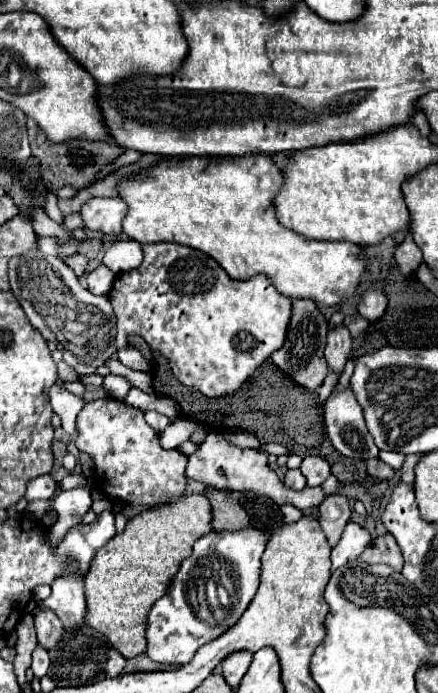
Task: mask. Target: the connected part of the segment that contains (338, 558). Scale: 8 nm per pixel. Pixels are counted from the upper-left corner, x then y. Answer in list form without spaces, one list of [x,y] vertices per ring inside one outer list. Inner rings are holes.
[[[348,523],[342,533],[342,539],[332,549],[332,571],[338,569],[340,565],[348,563],[350,559],[358,557],[370,545],[370,541],[372,541],[372,537],[362,525]]]

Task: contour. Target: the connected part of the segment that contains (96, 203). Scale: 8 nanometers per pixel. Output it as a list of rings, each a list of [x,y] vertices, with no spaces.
[[[92,197],[82,205],[80,213],[86,229],[100,231],[104,235],[118,235],[126,215],[126,203],[122,199]]]

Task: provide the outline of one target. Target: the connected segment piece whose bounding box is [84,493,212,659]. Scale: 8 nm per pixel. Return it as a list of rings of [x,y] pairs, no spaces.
[[[194,493],[134,515],[122,533],[94,553],[84,591],[88,625],[106,635],[126,659],[142,655],[146,651],[146,609],[166,593],[170,573],[190,555],[194,541],[210,529],[210,503]]]

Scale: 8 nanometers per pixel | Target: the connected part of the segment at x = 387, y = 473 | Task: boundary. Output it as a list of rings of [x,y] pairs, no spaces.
[[[366,459],[366,467],[368,467],[368,473],[372,477],[382,477],[382,479],[390,479],[394,475],[394,469],[388,467],[386,463],[382,463],[380,459]]]

